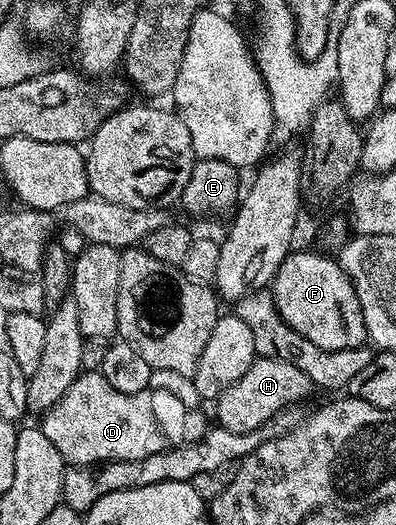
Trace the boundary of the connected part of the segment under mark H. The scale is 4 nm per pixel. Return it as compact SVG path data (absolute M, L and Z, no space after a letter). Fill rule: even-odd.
M259 356L245 370L245 374L225 394L221 394L214 401L215 416L218 427L225 430L233 430L233 434L249 434L253 430L270 424L281 412L286 412L292 406L299 406L307 395L313 392L313 385L309 374L297 370L290 362L281 362L277 358L265 358Z

